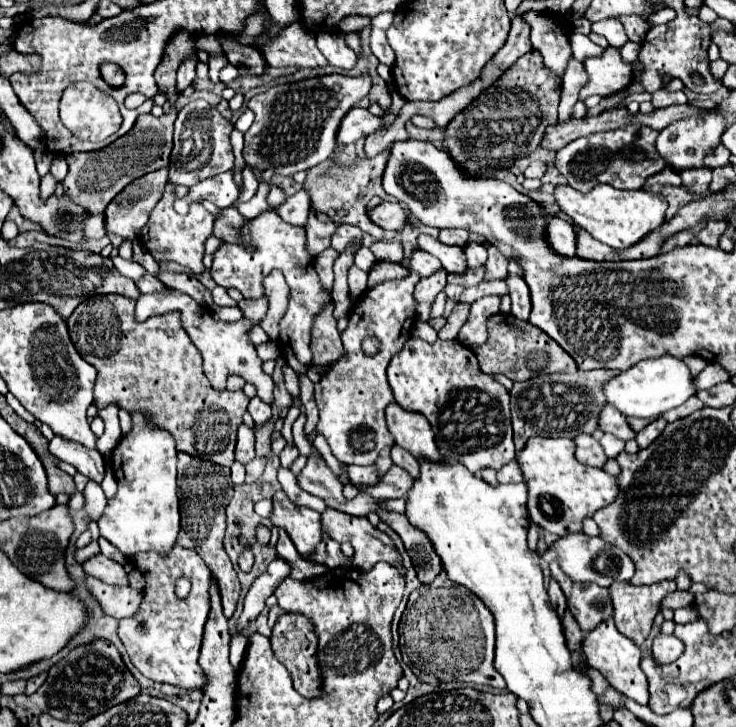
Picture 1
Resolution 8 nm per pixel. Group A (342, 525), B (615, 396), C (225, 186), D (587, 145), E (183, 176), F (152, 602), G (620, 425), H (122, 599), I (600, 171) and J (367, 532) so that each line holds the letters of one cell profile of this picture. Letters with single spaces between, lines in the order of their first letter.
A J
B
C
D I
E
F
G
H

